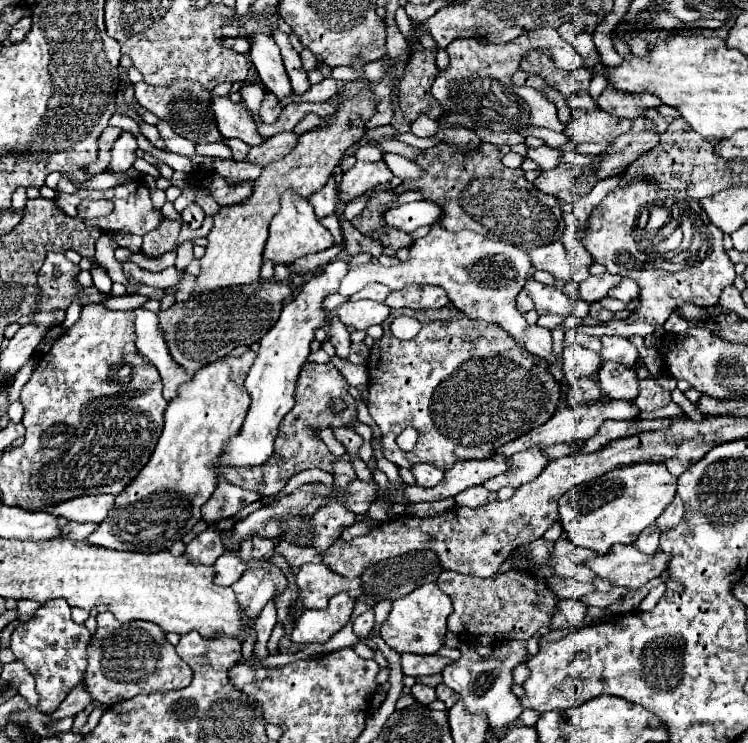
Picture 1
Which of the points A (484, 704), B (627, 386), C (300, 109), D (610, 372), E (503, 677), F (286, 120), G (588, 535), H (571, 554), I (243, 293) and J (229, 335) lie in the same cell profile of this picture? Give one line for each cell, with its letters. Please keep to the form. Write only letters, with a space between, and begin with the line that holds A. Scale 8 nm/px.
A E
B D
C F
G
H
I J

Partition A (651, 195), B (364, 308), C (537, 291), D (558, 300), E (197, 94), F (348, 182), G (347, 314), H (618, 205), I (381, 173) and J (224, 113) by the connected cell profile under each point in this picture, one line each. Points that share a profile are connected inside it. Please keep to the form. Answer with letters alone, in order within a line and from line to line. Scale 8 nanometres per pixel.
A H
B G
C D
E
F I
J

